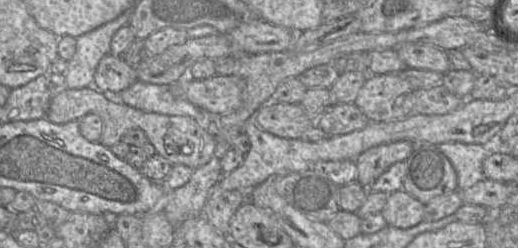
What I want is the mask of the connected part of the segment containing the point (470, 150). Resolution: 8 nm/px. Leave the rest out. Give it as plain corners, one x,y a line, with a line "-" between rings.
447,142
438,147
456,171
457,190
470,188
475,183
486,179
483,172
483,161
489,155
483,145

